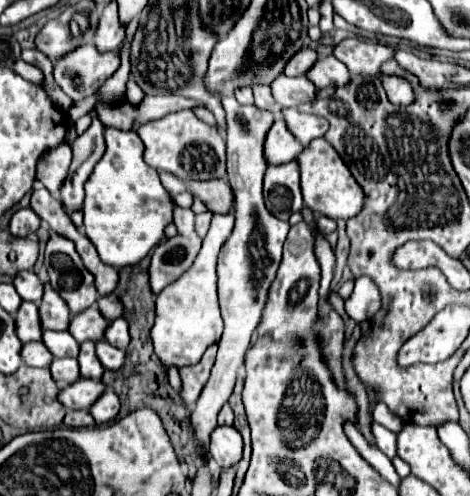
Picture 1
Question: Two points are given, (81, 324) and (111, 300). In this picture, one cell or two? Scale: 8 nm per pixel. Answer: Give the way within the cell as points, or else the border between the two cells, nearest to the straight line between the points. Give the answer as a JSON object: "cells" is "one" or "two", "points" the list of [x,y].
{"cells":"two","points":[[96,303],[98,303],[98,307],[101,311],[101,314],[103,314],[103,316],[110,322]]}

